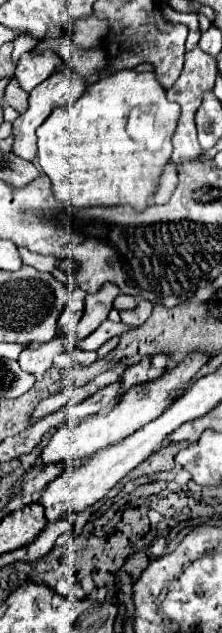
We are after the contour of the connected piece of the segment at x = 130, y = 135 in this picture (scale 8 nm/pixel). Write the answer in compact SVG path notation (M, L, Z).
M133 69L117 71L103 77L95 87L89 87L69 107L57 107L47 121L37 129L37 163L51 179L51 193L59 201L67 201L73 207L93 205L131 205L135 211L143 211L149 199L157 191L163 167L171 157L171 135L179 117L179 105L169 103L165 89L159 85L153 73L137 73Z

